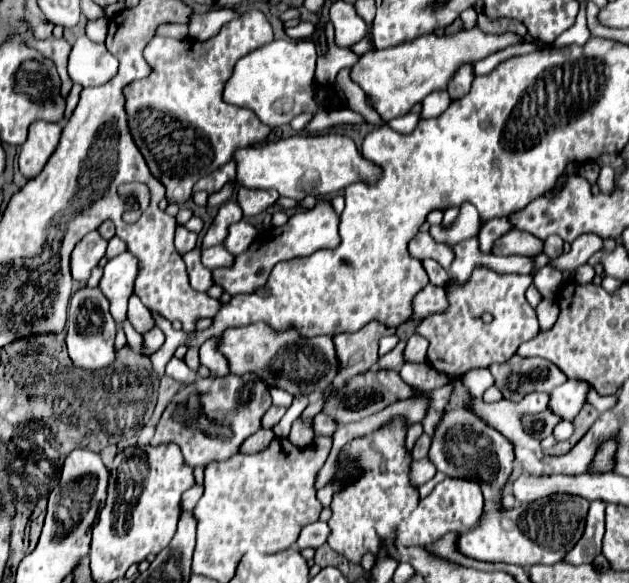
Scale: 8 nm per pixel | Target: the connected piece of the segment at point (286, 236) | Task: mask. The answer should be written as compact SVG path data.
M319 199L313 209L297 211L295 215L289 217L289 221L285 225L263 231L245 253L235 257L233 267L215 269L213 279L217 285L221 285L225 289L225 293L231 293L231 295L251 293L259 285L265 285L275 263L293 259L293 257L305 257L319 249L335 249L337 245L339 245L339 215L335 213L329 199Z

